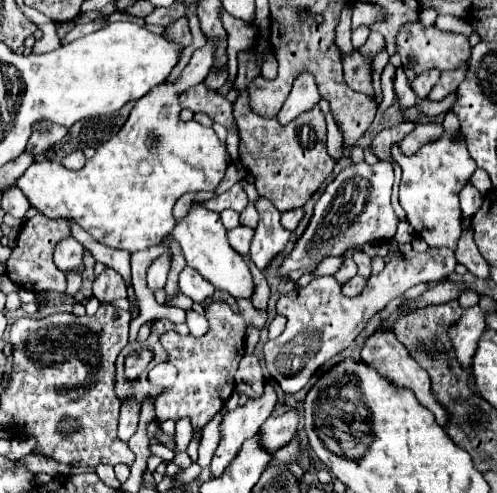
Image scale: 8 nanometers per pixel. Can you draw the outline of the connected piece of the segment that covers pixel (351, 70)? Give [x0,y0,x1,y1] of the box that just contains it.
[342,49,372,97]

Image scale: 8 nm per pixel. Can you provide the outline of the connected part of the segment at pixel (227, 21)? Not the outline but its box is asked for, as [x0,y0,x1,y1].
[220,9,257,82]

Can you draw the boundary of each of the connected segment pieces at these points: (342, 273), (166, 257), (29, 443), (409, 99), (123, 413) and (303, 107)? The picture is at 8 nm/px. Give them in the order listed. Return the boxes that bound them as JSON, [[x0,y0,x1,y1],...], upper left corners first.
[[334,259,358,285],[146,253,170,291],[6,437,36,462],[394,67,416,111],[118,397,140,441],[278,71,320,123]]

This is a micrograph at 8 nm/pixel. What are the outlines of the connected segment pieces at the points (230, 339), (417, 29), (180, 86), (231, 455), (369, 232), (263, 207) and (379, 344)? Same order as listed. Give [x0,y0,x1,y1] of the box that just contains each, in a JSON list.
[[154,299,268,435],[396,19,470,73],[16,41,228,253],[210,381,276,477],[280,161,398,281],[250,197,290,271],[362,327,448,427]]

